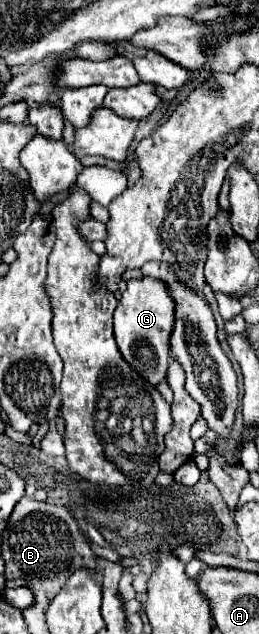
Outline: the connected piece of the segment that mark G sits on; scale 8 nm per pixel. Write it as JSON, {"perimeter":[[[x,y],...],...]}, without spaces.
{"perimeter":[[[143,275],[141,279],[127,281],[127,291],[121,295],[119,305],[113,313],[115,341],[123,357],[151,383],[157,385],[165,379],[167,365],[171,359],[171,331],[175,321],[175,301],[165,281]]]}

